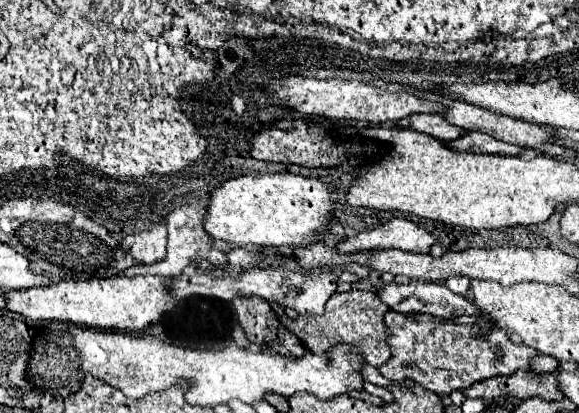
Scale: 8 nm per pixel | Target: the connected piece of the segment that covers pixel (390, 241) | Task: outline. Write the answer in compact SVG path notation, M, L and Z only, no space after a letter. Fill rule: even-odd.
M393 218L387 224L359 232L353 238L347 238L343 244L339 244L339 252L357 252L357 250L379 250L379 248L399 248L399 250L411 250L411 252L429 252L435 244L435 238L423 230L421 226L415 226L407 218Z

